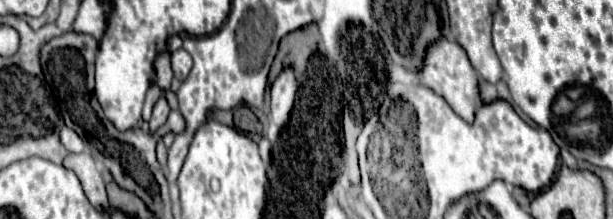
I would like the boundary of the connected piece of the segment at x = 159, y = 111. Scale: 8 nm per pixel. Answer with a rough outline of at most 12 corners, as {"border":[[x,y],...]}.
{"border":[[161,98],[153,106],[149,130],[155,132],[169,116],[169,104]]}

